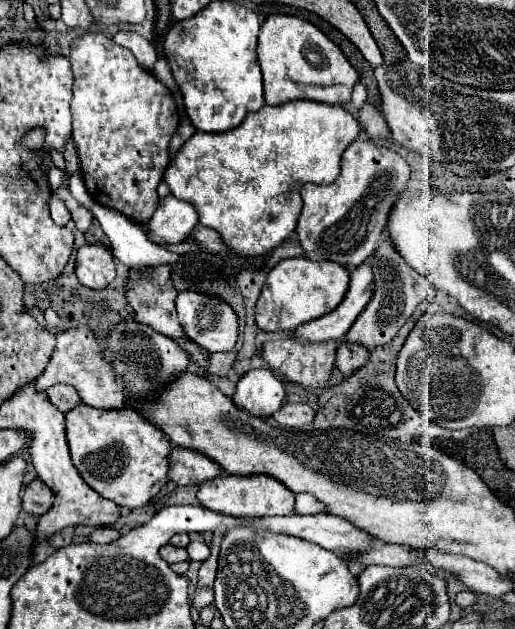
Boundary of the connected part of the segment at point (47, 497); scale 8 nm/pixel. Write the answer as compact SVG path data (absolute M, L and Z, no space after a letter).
M39 478L31 480L29 486L23 492L23 510L25 512L41 516L41 514L45 514L53 506L53 502L55 502L55 494Z

